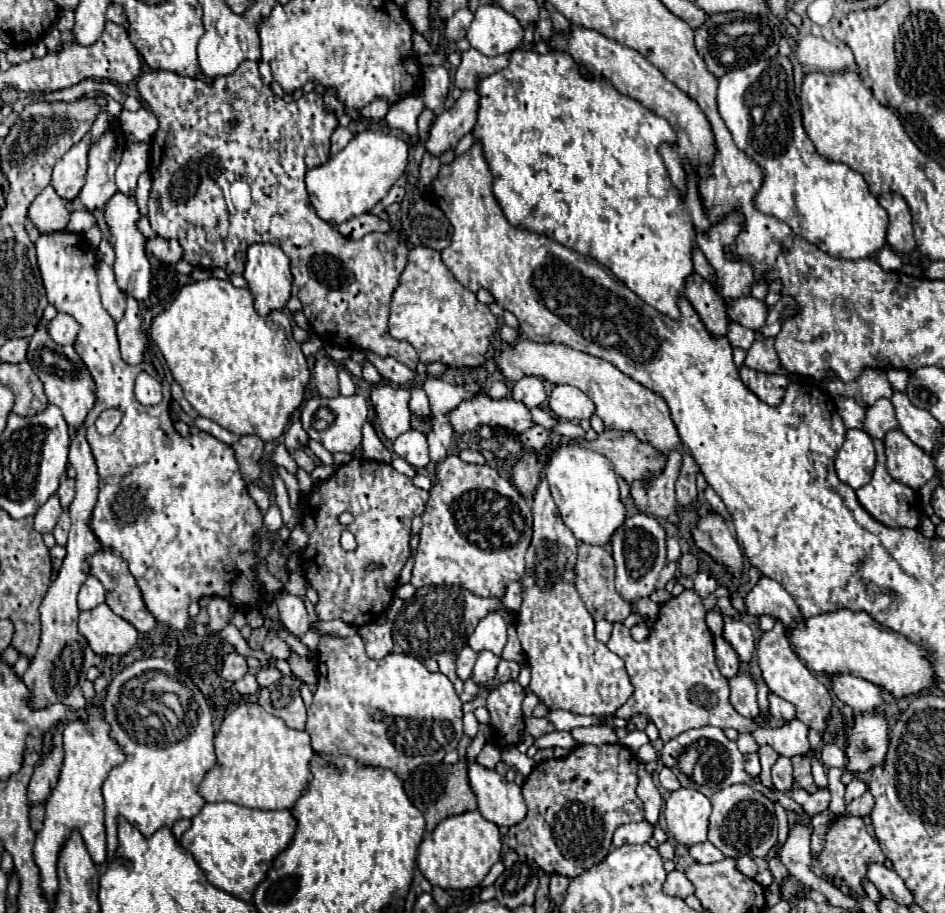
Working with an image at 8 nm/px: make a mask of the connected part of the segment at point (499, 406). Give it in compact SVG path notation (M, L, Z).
M479 393L477 397L463 401L455 411L449 413L449 419L457 433L475 431L481 425L499 425L523 433L535 425L531 419L531 411L523 403L513 399L497 401L487 397L485 393Z

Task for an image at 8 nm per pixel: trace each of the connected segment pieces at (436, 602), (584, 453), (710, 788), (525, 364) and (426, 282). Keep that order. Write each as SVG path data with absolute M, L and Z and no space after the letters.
M427 585L417 589L411 599L403 601L403 607L399 609L393 621L393 639L403 649L403 653L411 657L413 657L413 643L425 643L421 645L423 649L421 653L425 655L427 649L427 655L439 663L439 671L451 679L455 691L463 693L463 681L455 675L455 657L467 645L467 639L475 631L479 619L497 609L501 609L501 601L477 597L463 587Z
M565 445L551 453L545 477L551 485L553 499L559 507L561 519L567 525L567 529L581 543L599 547L609 545L613 533L625 523L627 517L611 461L605 455L589 451L581 445Z
M699 727L699 729L689 729L689 731L681 733L679 737L671 739L669 743L665 743L665 747L661 751L661 761L663 761L663 765L667 765L679 777L681 787L701 791L707 797L711 797L713 793L729 787L729 785L745 783L745 785L753 787L755 791L763 793L771 803L781 803L785 809L791 809L797 815L807 817L807 813L803 811L803 807L797 805L791 797L787 797L785 793L781 793L777 789L765 787L761 781L755 781L745 771L745 765L743 765L745 759L741 755L741 751L737 749L737 743L731 741L731 739L727 739L725 733L723 733L723 729L719 729L719 727Z
M525 337L513 349L503 351L499 355L497 367L499 367L499 371L509 381L519 381L525 375L535 375L535 377L543 377L545 381L549 381L553 385L573 385L573 387L579 387L595 403L595 413L603 419L607 431L609 429L615 429L615 431L633 431L639 441L649 441L665 457L673 449L677 449L683 455L679 479L675 483L677 505L683 509L683 507L689 507L691 503L697 501L695 479L697 479L697 473L699 473L699 465L695 463L695 459L689 453L685 453L683 443L681 443L681 439L677 435L677 429L675 429L675 425L671 421L669 407L667 407L665 399L659 393L655 393L655 391L647 389L645 385L633 381L631 377L621 373L617 367L613 367L605 359L593 357L593 355L583 353L583 351L575 351L575 349L571 349L567 345L559 345L559 343L535 343L535 341L529 341Z
M413 247L399 285L391 299L389 333L395 339L409 341L423 363L445 363L447 367L481 365L487 361L491 337L497 331L497 317L487 305L479 303L475 293L465 289L445 267L441 253L431 247Z

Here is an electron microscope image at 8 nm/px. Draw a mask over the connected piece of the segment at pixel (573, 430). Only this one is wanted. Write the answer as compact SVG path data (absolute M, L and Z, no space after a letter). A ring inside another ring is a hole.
M558 420L557 425L550 431L550 435L565 435L570 438L584 437L586 431L579 425L570 421Z

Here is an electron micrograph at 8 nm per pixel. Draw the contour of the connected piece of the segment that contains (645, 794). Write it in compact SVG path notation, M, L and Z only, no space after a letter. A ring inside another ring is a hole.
M639 761L637 775L639 775L637 795L639 795L639 799L643 801L644 819L647 823L655 825L657 819L659 819L659 813L661 813L661 803L663 803L663 799L661 799L661 795L659 795L657 785L653 783L651 773L645 771L645 763L643 763L643 761Z

